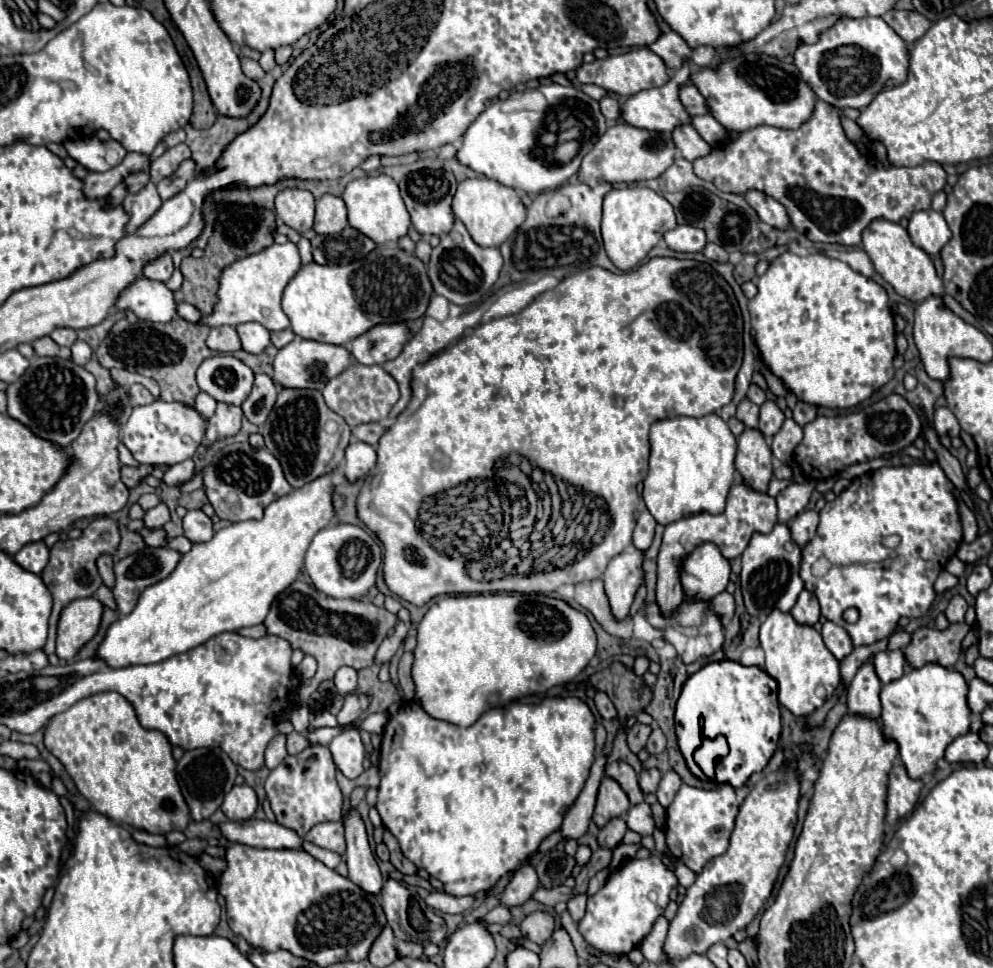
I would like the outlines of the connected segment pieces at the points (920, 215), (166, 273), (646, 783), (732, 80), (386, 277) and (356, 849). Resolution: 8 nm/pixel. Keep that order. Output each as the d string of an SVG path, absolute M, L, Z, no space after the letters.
M926 209L926 211L916 211L910 217L908 223L908 233L914 245L924 249L928 255L940 253L940 249L950 241L952 231L948 229L942 213Z
M162 255L160 259L156 259L144 267L144 277L152 279L152 281L166 283L172 277L172 273L174 273L174 267L172 267L170 255Z
M646 769L640 773L640 789L644 795L656 793L658 783L660 783L660 771L658 769Z
M754 53L742 55L740 59L726 61L718 73L710 69L696 71L692 73L692 81L698 87L698 91L706 97L716 121L724 125L728 131L742 133L742 131L748 131L760 125L772 125L778 129L796 129L812 117L814 105L816 105L816 93L812 85L800 77L800 71L796 65L790 61L780 61L776 57L766 57L766 55L754 55Z
M396 243L378 245L364 259L348 265L302 265L288 283L282 309L292 323L292 331L302 339L330 345L346 345L382 323L412 323L426 315L434 295L428 267L416 255L406 253Z
M352 809L344 821L346 829L346 863L348 863L348 877L360 889L370 891L372 895L380 895L380 887L384 885L384 877L378 869L378 863L370 851L368 837L360 815Z

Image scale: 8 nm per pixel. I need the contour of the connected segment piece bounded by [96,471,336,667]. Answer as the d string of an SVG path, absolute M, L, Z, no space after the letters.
M336 471L326 473L312 483L306 483L300 489L272 501L264 509L264 517L258 521L242 521L232 523L220 529L208 543L194 543L190 553L184 553L176 571L172 575L148 589L142 591L136 609L130 615L120 617L116 623L110 625L106 639L98 649L98 657L102 657L110 667L126 667L134 663L156 663L164 661L176 653L184 653L200 643L208 641L210 637L236 631L240 627L250 627L264 623L272 601L288 589L304 567L304 551L312 541L316 531L332 525L336 521L334 509L334 483L332 477Z

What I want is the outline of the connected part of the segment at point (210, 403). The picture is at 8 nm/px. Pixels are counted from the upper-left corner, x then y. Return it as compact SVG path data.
M198 393L194 407L196 407L204 417L212 417L214 411L216 411L216 401L214 401L210 395L206 395L206 393Z

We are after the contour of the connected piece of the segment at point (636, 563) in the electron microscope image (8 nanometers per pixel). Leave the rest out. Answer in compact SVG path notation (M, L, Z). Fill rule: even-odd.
M630 545L630 547L626 547L620 555L616 555L616 557L608 563L608 567L606 567L606 571L604 571L604 577L602 577L602 581L604 581L604 591L606 591L606 597L608 597L608 601L610 601L610 611L612 611L612 615L614 615L616 621L626 619L628 613L630 613L630 605L632 605L632 601L634 601L634 595L636 595L636 591L638 591L638 587L640 587L640 583L642 583L642 557L644 557L644 553L642 553L642 551L636 551L636 549Z

